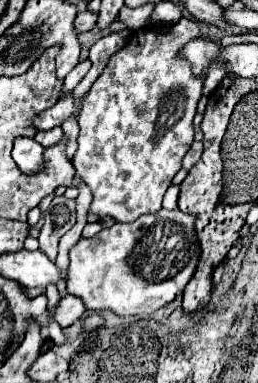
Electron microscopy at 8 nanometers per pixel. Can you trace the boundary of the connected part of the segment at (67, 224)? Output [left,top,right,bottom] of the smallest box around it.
[39,195,77,261]

